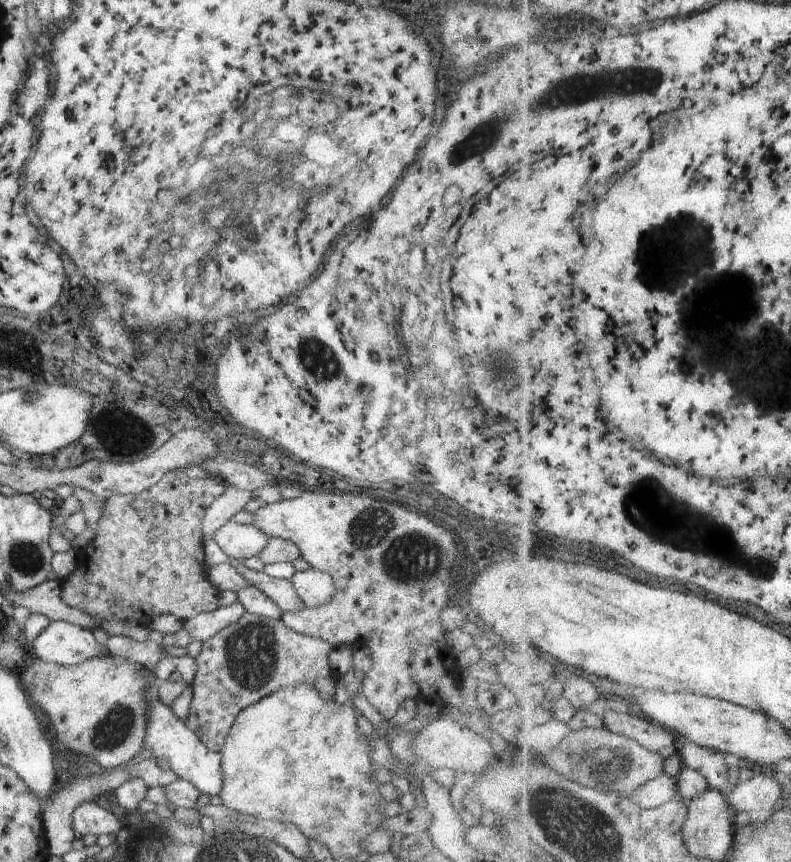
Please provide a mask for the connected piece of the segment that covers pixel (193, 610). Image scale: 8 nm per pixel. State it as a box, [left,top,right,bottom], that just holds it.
[60,469,227,626]

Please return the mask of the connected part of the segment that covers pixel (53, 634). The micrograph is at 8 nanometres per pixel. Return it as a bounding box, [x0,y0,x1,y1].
[30,621,109,666]

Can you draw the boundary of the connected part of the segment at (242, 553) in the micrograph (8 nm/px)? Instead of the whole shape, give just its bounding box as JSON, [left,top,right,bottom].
[214,521,270,559]

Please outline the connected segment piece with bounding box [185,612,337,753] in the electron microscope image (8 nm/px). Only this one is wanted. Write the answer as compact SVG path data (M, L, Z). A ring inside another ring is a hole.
M250 612L244 613L234 624L219 630L214 636L202 644L202 652L196 656L196 674L191 682L193 699L190 705L190 712L185 723L190 730L212 752L220 753L228 731L234 720L246 707L256 704L262 698L288 688L296 684L308 684L314 690L318 690L322 700L333 700L337 680L333 668L328 662L328 655L333 647L320 640L320 638L307 637L294 632L287 627L281 619L272 620L264 616L258 616Z

